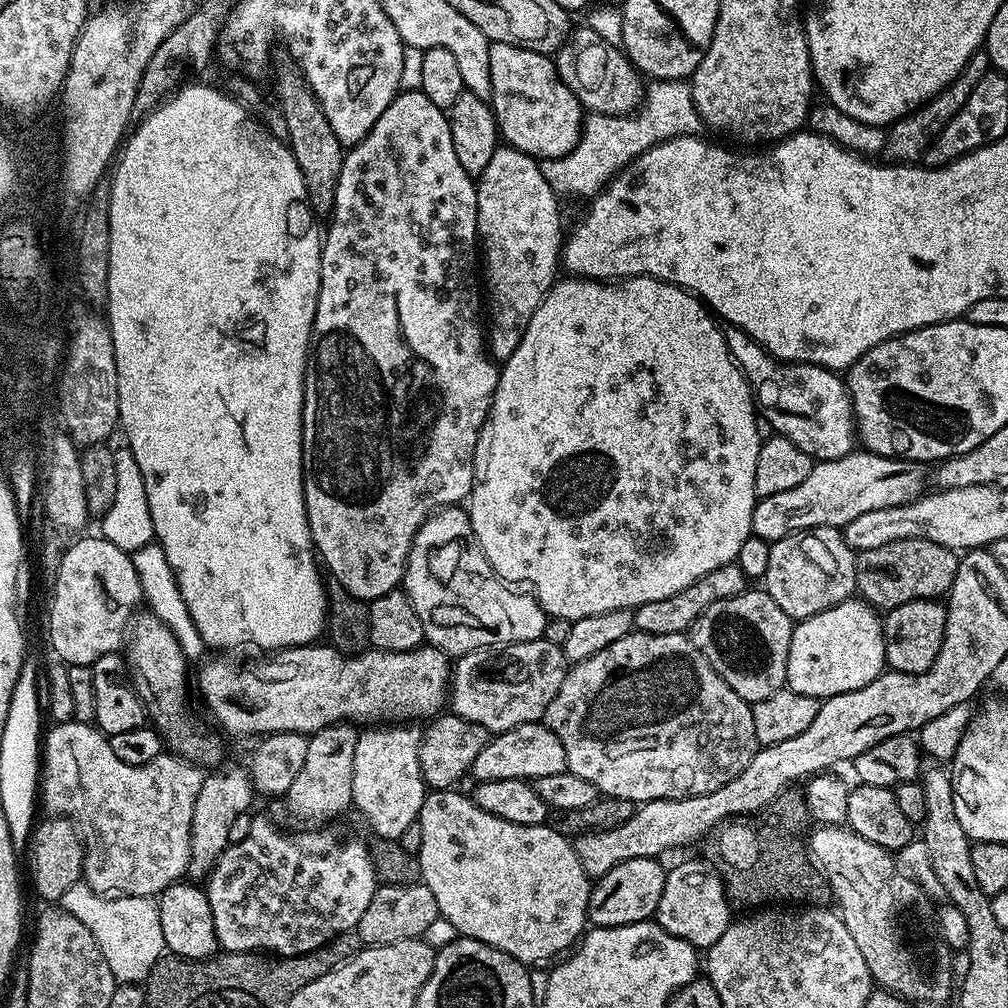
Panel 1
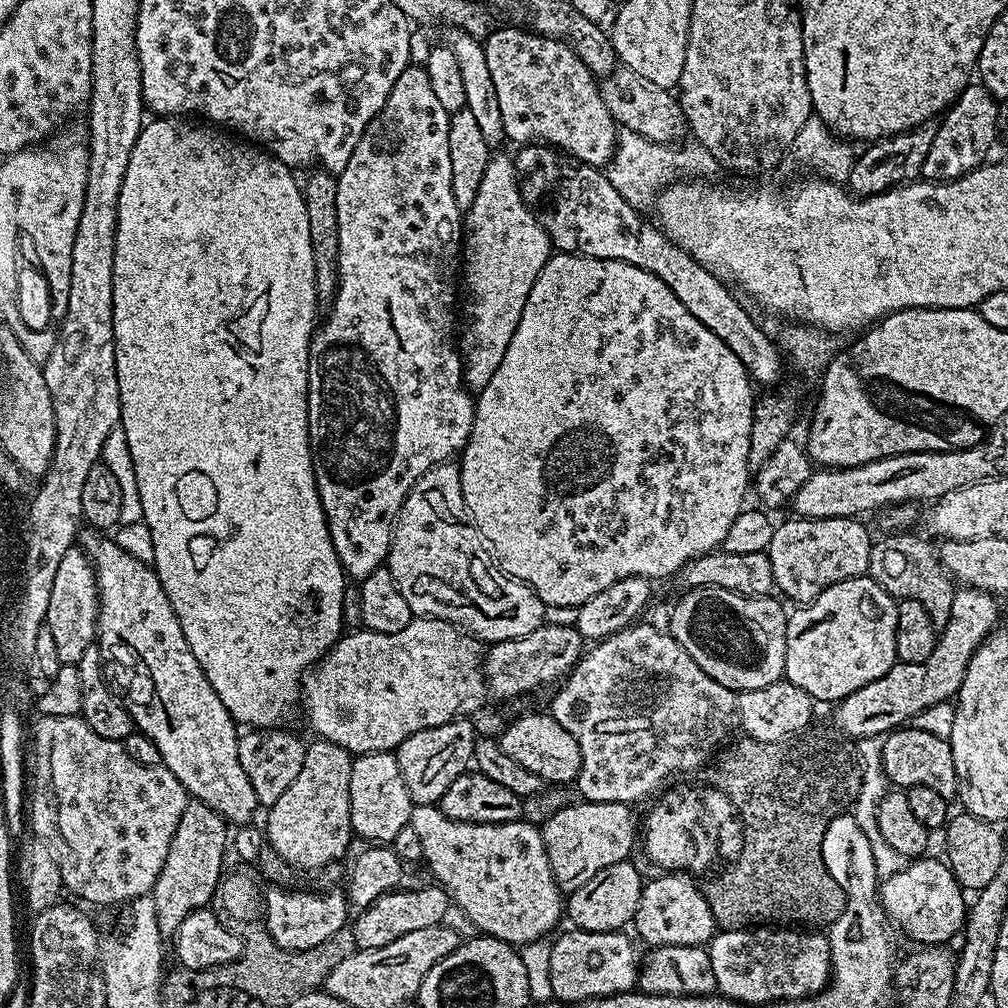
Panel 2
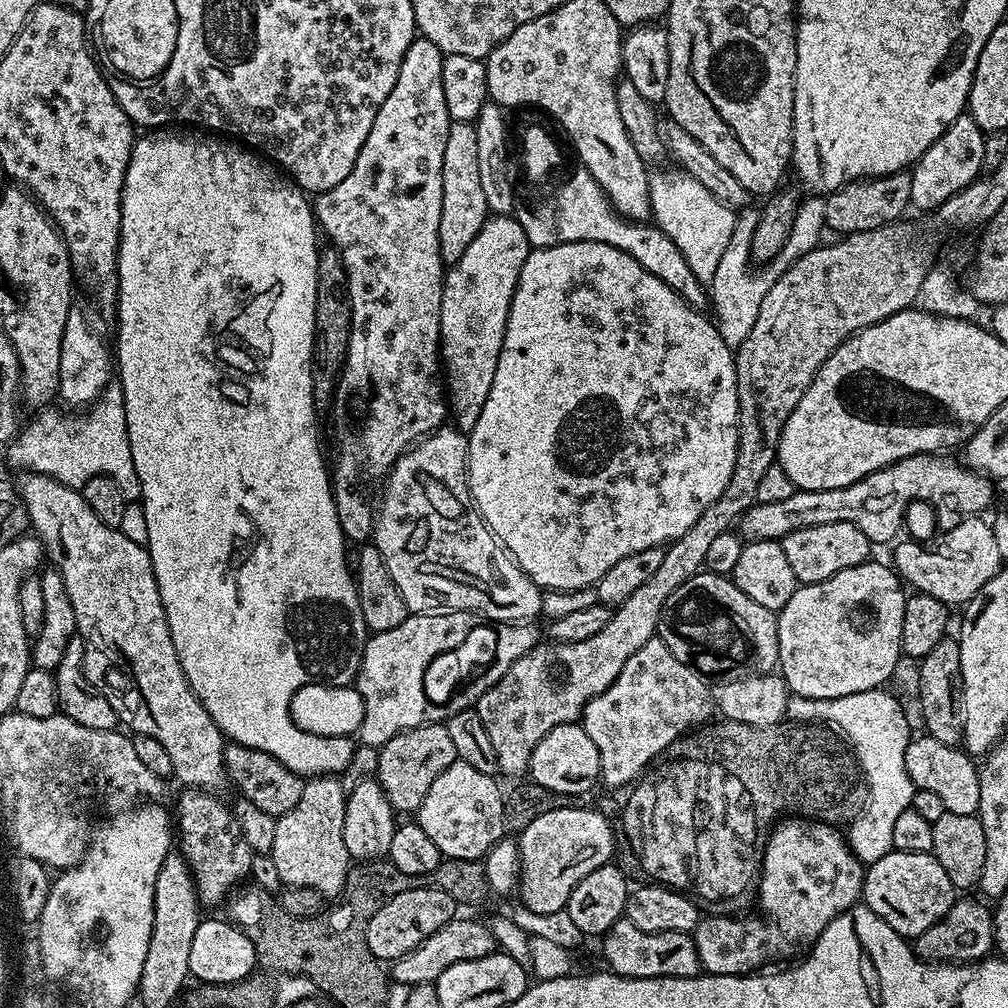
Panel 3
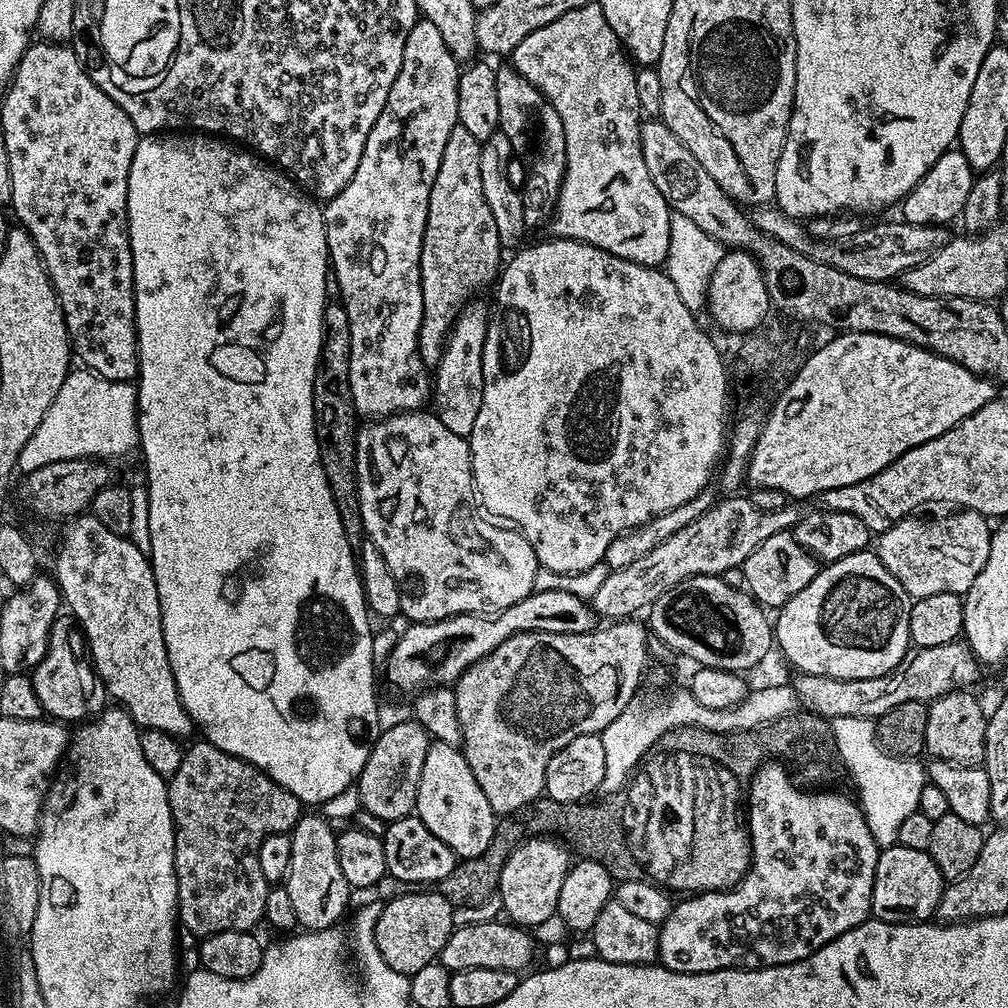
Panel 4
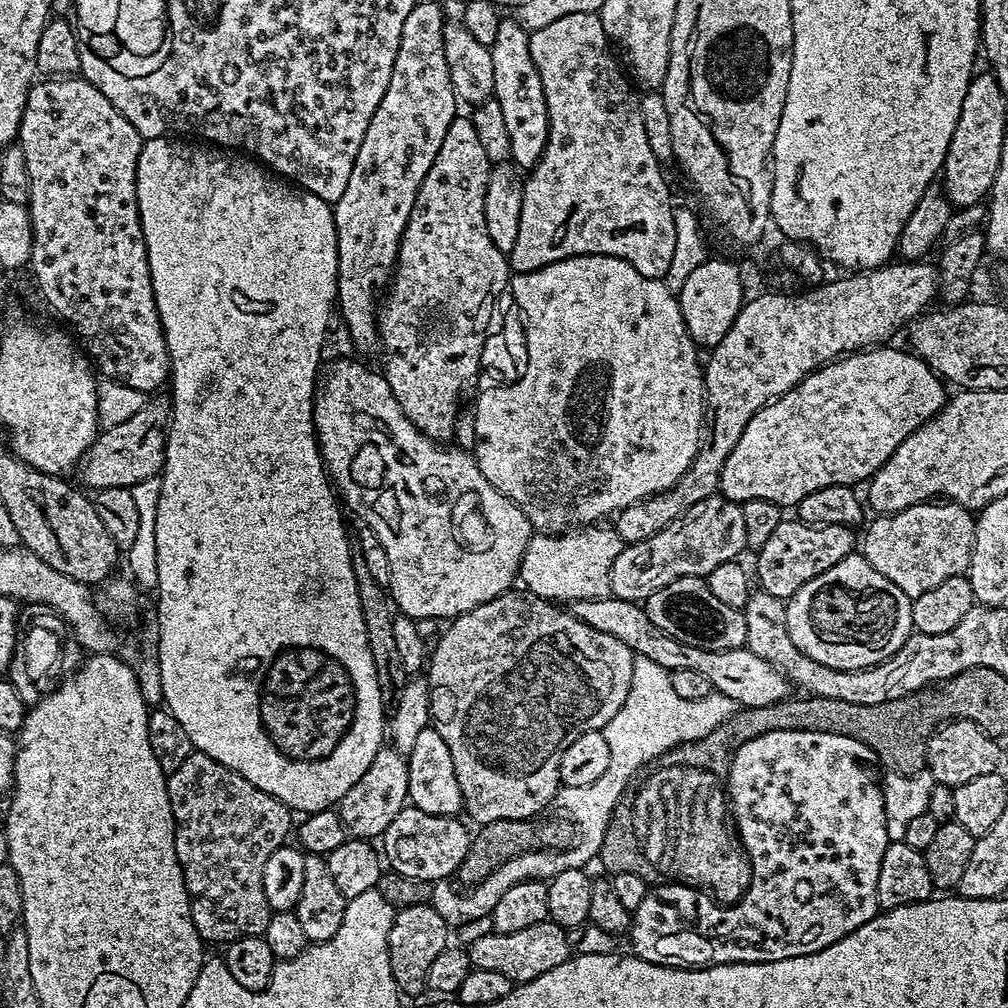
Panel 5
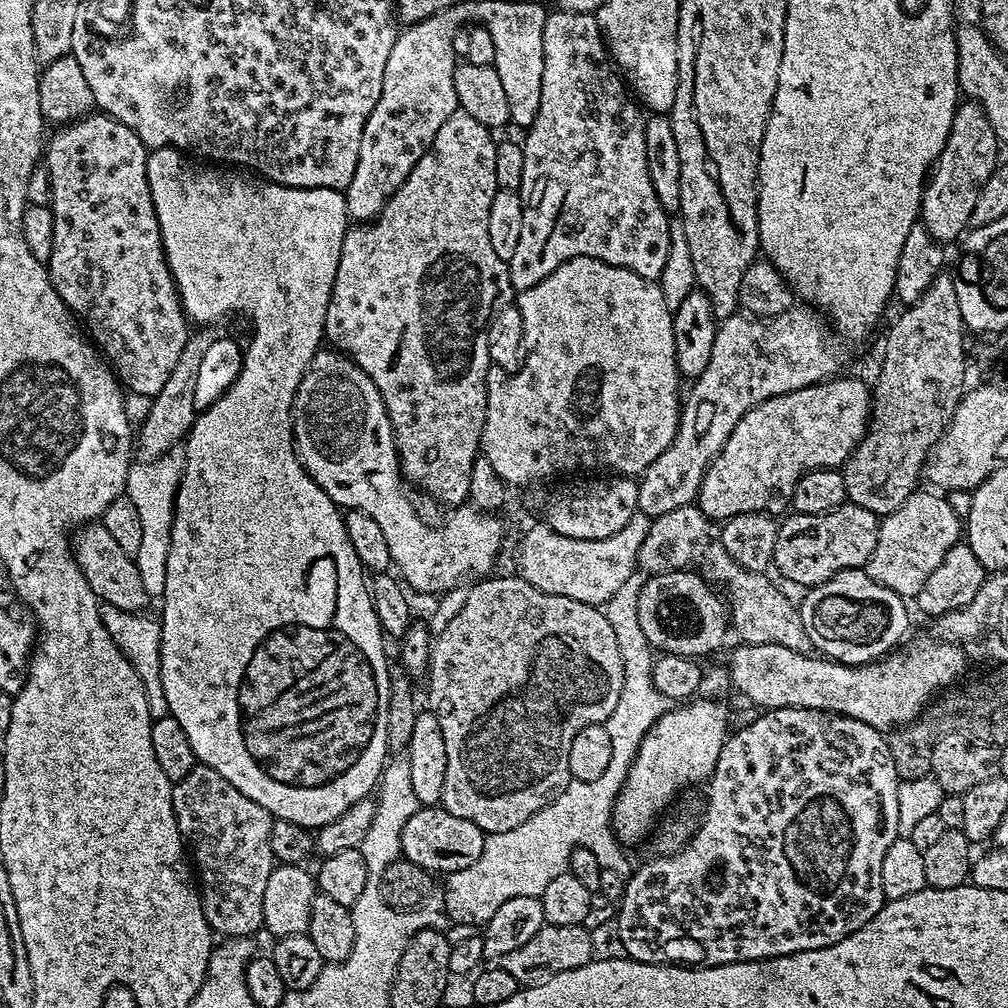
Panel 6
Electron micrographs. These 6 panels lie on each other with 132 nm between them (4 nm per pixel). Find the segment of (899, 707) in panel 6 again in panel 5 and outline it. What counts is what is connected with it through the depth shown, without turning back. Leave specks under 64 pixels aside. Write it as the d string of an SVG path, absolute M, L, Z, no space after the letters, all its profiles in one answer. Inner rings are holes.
M609 594L593 600L573 600L570 611L573 616L586 622L586 626L594 626L594 630L602 630L602 634L618 638L618 642L625 644L636 656L650 658L650 662L658 662L658 666L667 668L669 672L694 670L697 674L703 674L715 691L726 694L726 698L734 698L740 708L768 706L790 696L788 677L766 658L758 658L758 654L746 646L734 650L702 650L698 646L686 646L686 642L670 638L666 630L658 630L658 626L650 622L648 609L643 603Z

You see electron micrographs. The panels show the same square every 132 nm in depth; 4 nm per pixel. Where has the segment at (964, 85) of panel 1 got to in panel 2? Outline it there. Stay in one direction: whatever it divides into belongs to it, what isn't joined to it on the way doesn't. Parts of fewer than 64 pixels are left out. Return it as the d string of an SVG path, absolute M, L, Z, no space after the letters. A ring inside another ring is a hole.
M929 122L913 128L911 132L899 132L896 136L884 136L881 140L871 141L864 153L855 157L846 187L854 196L861 198L877 196L887 188L898 188L902 184L915 181L923 173L926 154L934 142L937 125Z

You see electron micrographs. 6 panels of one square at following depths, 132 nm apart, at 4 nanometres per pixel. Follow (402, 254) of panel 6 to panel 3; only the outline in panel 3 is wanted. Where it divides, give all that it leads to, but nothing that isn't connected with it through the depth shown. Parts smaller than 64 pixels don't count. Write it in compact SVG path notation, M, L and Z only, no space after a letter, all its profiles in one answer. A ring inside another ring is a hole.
M452 122L446 137L442 161L442 218L438 218L438 246L445 265L456 263L466 246L474 242L478 230L489 220L486 193L482 191L482 177L478 175L478 134L475 123Z

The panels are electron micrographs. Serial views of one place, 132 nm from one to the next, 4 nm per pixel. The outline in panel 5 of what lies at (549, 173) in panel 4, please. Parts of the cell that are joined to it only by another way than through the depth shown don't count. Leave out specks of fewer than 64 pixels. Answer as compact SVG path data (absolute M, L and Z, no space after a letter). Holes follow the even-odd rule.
M501 19L500 33L494 45L496 57L495 95L502 106L502 115L506 117L506 126L510 130L512 143L511 159L517 169L531 170L540 160L548 142L548 107L546 94L542 90L542 78L538 66L531 57L529 31L519 19Z

